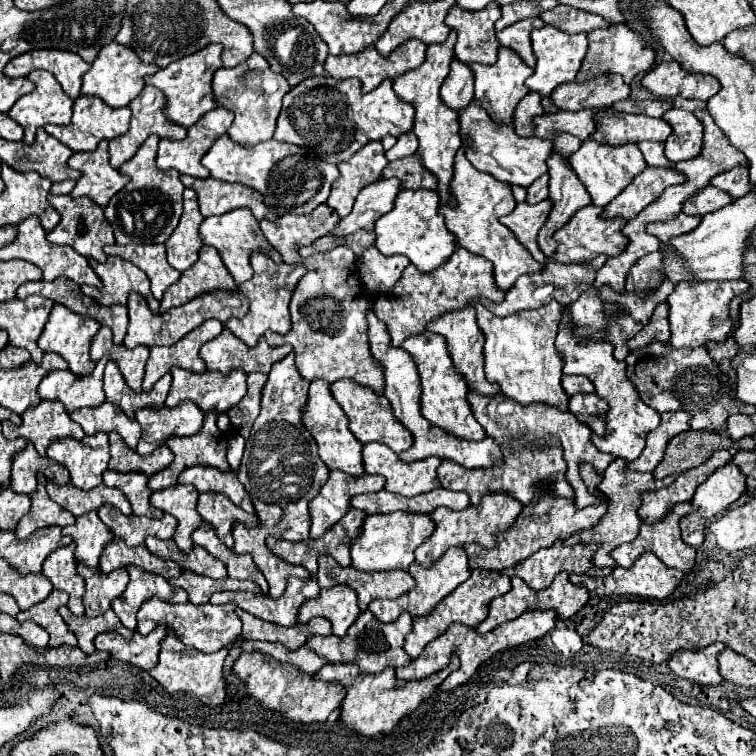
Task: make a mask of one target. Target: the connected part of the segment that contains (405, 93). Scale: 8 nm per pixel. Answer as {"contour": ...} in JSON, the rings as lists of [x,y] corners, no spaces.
{"contour":[[[450,30],[448,38],[440,44],[430,44],[426,50],[426,60],[420,64],[420,68],[414,68],[412,72],[404,72],[394,78],[394,92],[400,100],[412,104],[416,108],[416,118],[414,118],[414,128],[412,132],[420,140],[418,154],[422,158],[422,164],[438,178],[438,194],[440,200],[448,204],[452,200],[448,192],[448,182],[452,180],[452,170],[454,170],[454,156],[460,148],[460,122],[458,122],[458,112],[448,108],[440,100],[440,86],[446,80],[450,72],[450,62],[454,60],[454,44],[456,44],[456,30]]]}

